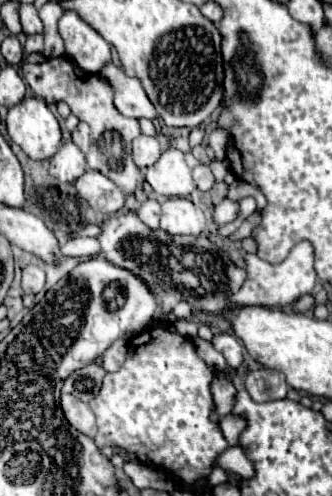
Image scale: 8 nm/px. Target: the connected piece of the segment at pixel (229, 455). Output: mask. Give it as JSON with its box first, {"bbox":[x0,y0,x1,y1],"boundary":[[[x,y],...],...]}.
{"bbox":[215,446,253,478],"boundary":[[[231,446],[221,456],[217,456],[217,464],[215,466],[223,468],[225,472],[237,474],[241,478],[251,478],[253,476],[253,464],[245,456],[245,450],[239,448],[239,446]]]}

